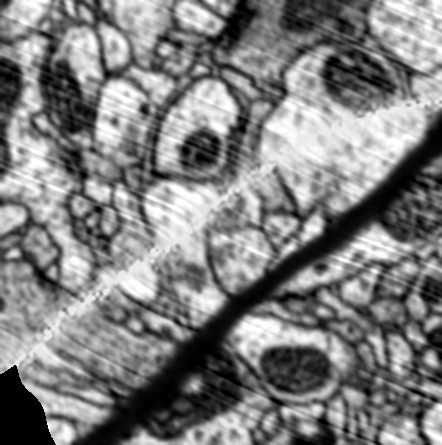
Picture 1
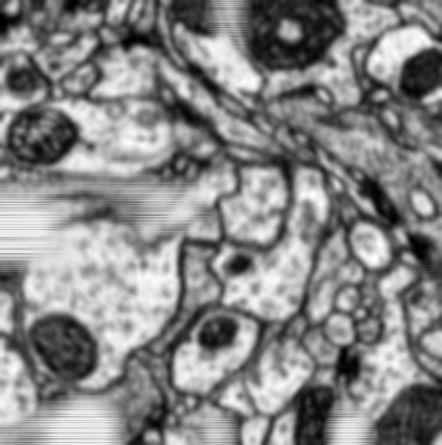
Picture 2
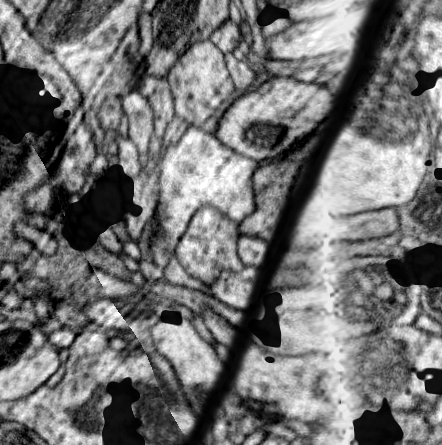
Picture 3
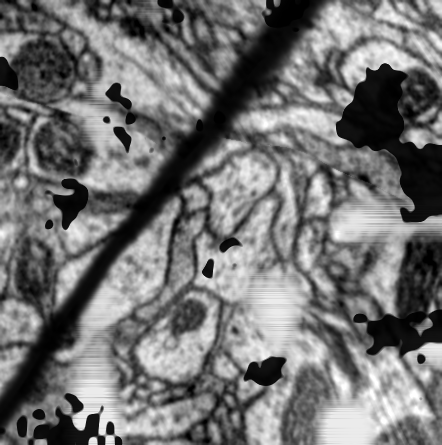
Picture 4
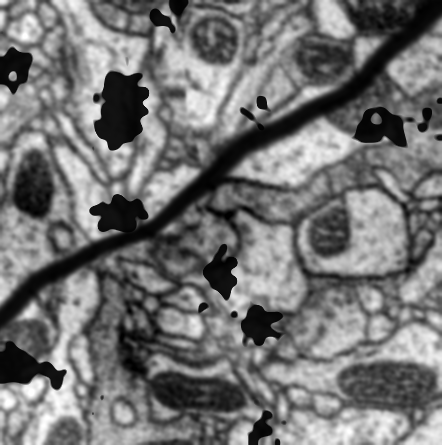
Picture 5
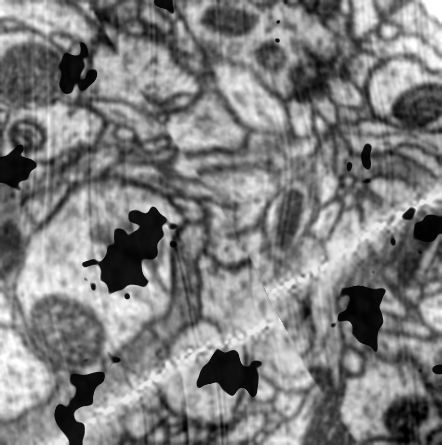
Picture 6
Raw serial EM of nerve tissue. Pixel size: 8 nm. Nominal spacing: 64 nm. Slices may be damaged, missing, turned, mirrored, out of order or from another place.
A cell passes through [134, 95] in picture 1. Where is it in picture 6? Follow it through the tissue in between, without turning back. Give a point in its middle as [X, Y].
[293, 359]

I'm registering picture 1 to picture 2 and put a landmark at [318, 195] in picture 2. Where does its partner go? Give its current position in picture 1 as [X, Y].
[191, 299]

